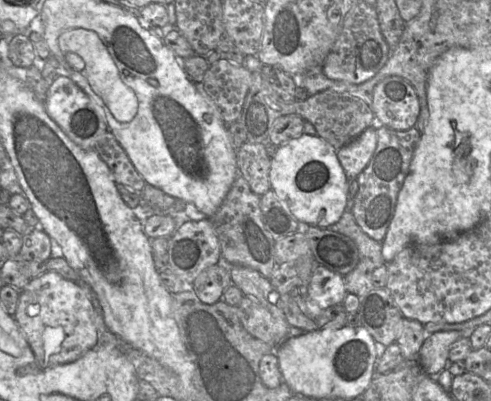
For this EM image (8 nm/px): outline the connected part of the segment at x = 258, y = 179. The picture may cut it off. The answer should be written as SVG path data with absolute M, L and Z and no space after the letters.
M244 143L236 153L238 172L250 189L262 196L271 189L271 158L262 143Z

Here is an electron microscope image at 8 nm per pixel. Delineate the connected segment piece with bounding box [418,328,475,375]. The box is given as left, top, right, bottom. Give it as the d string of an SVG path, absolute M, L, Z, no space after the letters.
M474 329L439 331L428 335L421 346L418 357L423 372L432 375L445 370L449 364L451 345L461 337L470 338Z

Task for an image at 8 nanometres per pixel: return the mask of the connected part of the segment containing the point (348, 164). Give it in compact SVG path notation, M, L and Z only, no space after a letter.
M373 126L337 150L338 160L348 179L355 179L368 165L377 146L377 133Z

